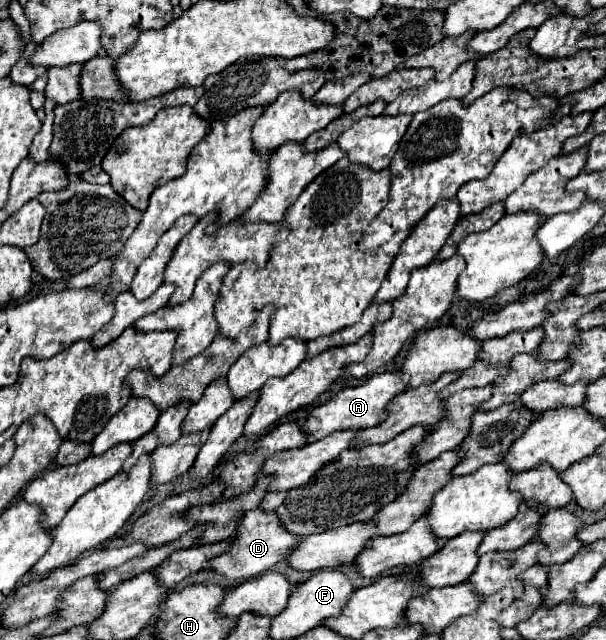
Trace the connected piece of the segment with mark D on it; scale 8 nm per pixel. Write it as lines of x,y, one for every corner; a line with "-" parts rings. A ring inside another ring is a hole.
256,508
256,510
250,510
248,514
244,514
244,518
240,520
240,526
236,528
236,534
230,538
228,550
224,554
212,558
208,568
220,576
226,576
228,580
250,580
250,578
270,570
276,562
286,560
288,554
296,548
298,540
300,540
298,536
288,534
280,526
278,516
274,512
264,512
264,510

